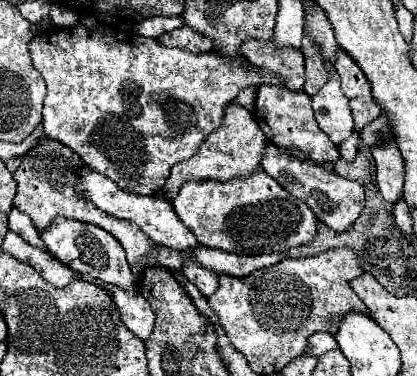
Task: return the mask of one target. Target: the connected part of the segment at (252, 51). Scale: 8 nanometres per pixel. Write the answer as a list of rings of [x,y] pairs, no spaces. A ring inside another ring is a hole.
[[[274,36],[268,40],[248,38],[242,42],[240,52],[246,60],[256,66],[278,70],[292,90],[302,90],[304,86],[304,54],[300,48],[276,48]]]

